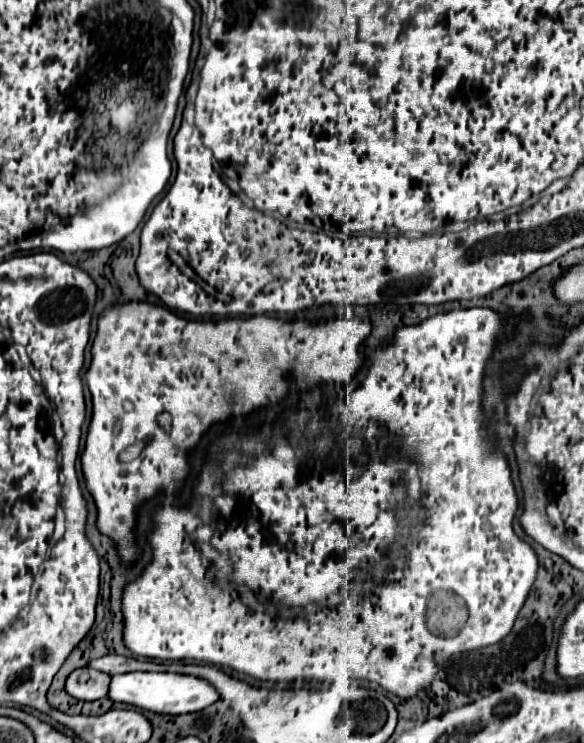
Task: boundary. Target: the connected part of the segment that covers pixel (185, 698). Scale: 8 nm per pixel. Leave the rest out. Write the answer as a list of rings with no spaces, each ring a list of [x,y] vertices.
[[[123,673],[113,675],[109,683],[107,697],[117,703],[135,705],[139,709],[147,709],[161,715],[181,715],[181,713],[195,713],[205,709],[207,705],[215,703],[219,699],[217,691],[209,687],[203,679],[191,677],[191,675],[179,675],[179,673]]]

